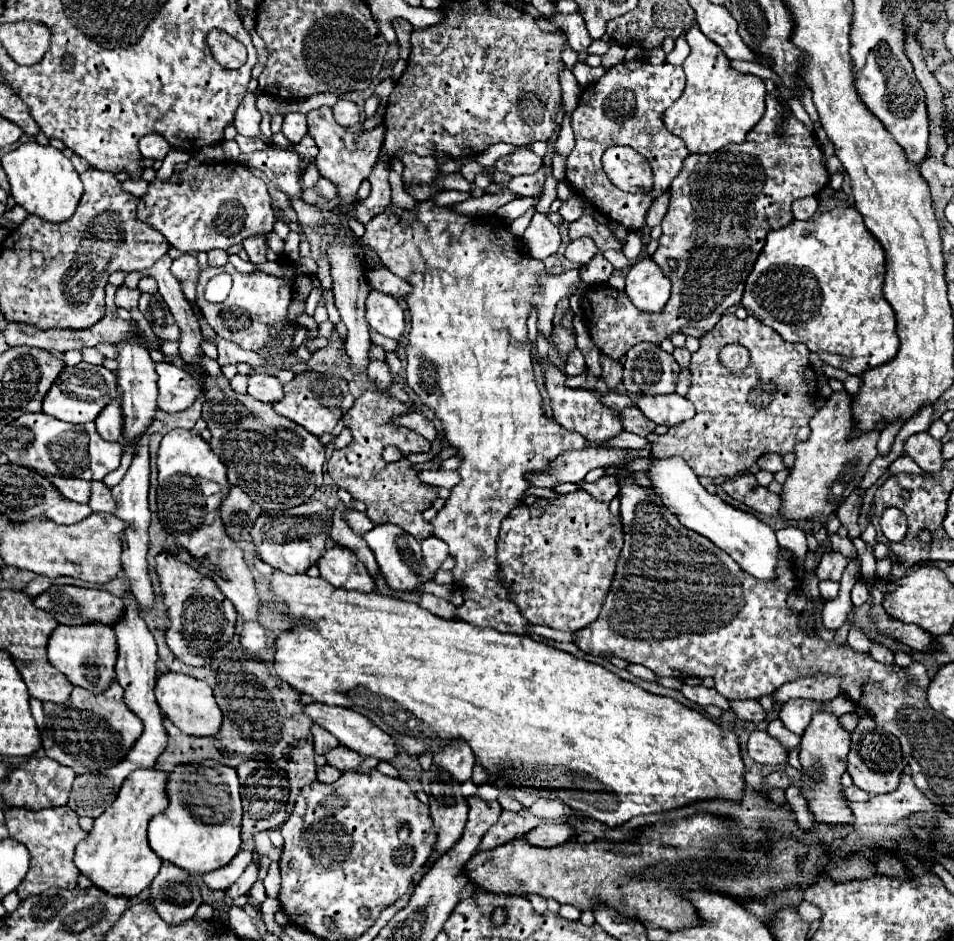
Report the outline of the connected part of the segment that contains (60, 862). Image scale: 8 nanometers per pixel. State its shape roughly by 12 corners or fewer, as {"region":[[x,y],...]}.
{"region":[[10,807],[10,837],[30,851],[20,899],[76,887],[88,833],[70,807]]}

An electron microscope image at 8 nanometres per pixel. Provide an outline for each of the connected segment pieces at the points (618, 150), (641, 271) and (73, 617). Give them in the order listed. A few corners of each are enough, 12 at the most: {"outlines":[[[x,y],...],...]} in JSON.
{"outlines":[[[610,147],[602,165],[624,192],[652,189],[652,171],[630,147]],[[652,259],[630,267],[624,291],[636,309],[660,313],[670,281]],[[52,585],[34,605],[58,623],[112,625],[124,601],[102,589]]]}

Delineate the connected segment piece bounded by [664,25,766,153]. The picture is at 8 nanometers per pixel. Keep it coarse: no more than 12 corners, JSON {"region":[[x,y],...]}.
{"region":[[688,29],[686,89],[664,113],[690,153],[742,143],[764,81]]}

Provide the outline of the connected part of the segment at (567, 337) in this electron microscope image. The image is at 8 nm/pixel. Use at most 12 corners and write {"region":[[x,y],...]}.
{"region":[[556,325],[552,335],[560,355],[576,347],[576,335]]}

